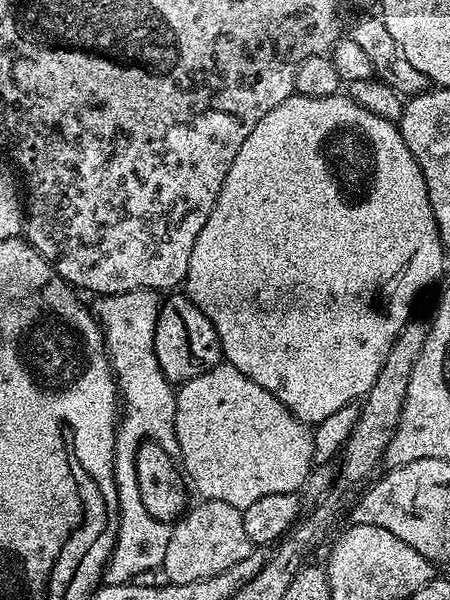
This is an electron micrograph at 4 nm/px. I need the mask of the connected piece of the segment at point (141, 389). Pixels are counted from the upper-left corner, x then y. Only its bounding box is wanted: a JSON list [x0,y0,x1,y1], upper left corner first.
[94,288,177,584]

